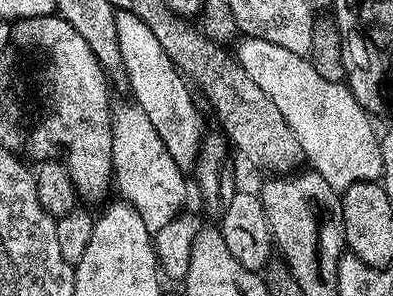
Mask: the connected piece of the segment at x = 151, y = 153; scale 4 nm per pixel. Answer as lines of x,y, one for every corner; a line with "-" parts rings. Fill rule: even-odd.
129,103
115,109
111,121
111,165
113,183
120,198
133,206
151,234
159,232
182,212
187,199
184,172
169,155
145,111

